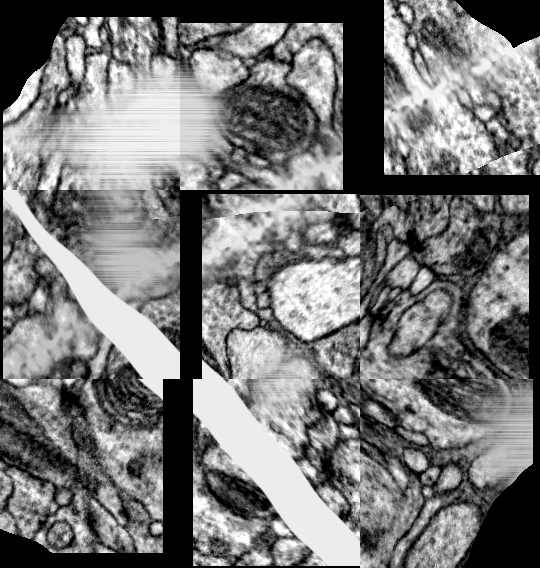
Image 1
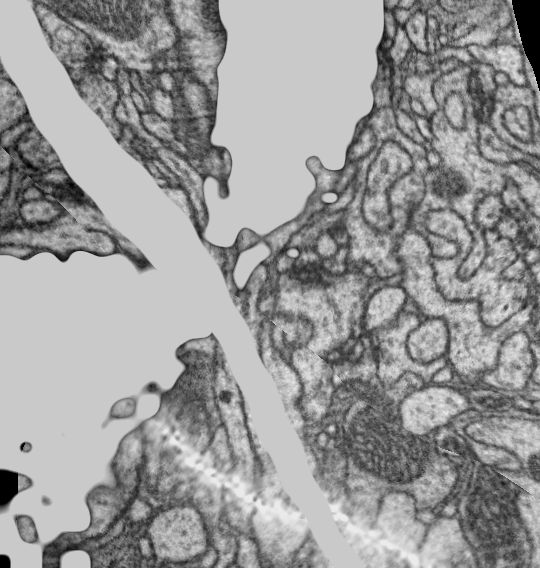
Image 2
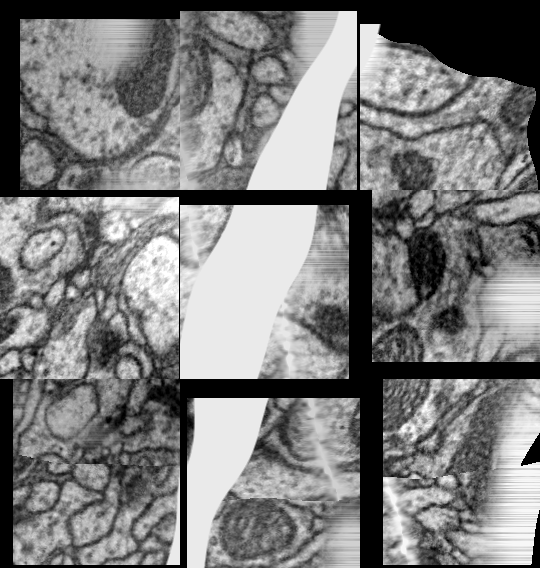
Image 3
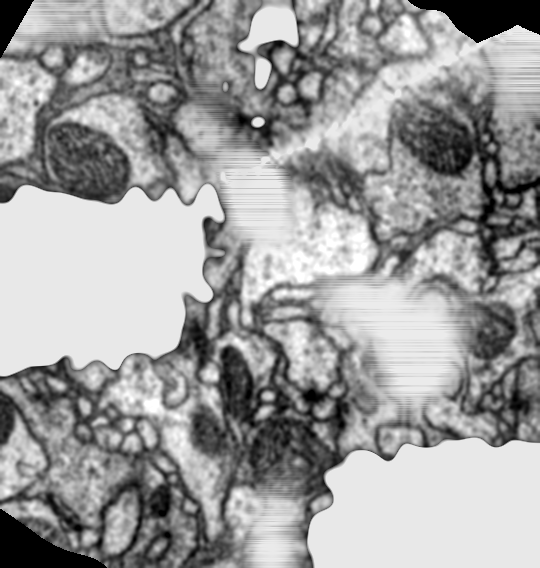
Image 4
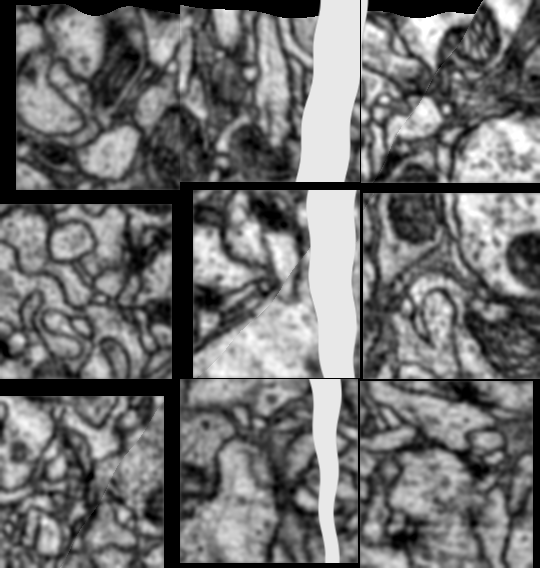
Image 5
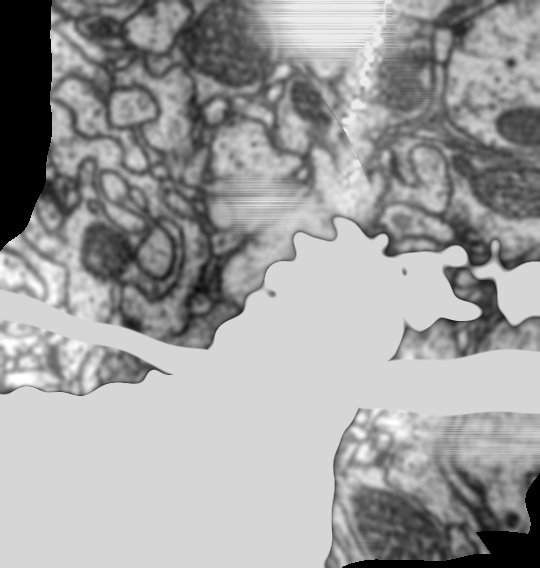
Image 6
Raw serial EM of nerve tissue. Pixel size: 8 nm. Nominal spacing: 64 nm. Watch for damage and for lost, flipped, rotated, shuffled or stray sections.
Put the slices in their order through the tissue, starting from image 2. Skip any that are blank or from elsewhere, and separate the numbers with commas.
2, 5, 6, 4, 1, 3

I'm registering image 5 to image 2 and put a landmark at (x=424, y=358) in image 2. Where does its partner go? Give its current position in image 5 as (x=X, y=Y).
(x=77, y=223)

